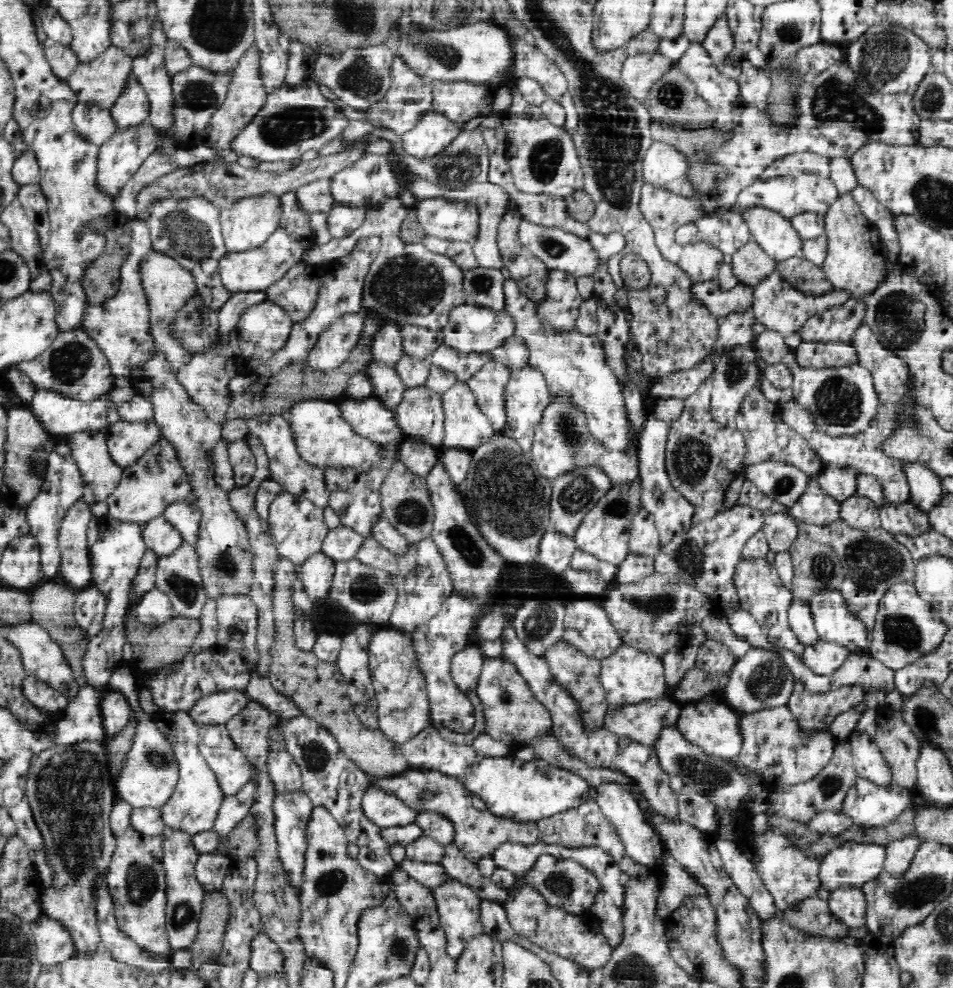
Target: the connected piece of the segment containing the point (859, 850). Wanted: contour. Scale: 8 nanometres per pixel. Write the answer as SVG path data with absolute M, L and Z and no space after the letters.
M848 843L847 846L832 850L819 864L819 881L821 888L834 892L840 888L858 890L865 882L874 880L883 869L885 848L881 845L864 845Z

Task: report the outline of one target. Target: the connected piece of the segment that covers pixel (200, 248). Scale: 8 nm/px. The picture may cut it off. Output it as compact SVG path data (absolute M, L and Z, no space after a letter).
M152 197L143 208L143 216L149 226L153 250L173 258L195 282L196 290L215 310L225 304L230 293L222 286L219 277L219 260L227 253L219 221L220 208L206 197Z

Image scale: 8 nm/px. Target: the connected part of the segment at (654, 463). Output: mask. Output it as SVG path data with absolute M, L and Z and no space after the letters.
M650 414L636 456L639 466L638 475L642 483L641 507L654 517L654 522L660 531L661 543L670 542L674 536L690 530L697 510L697 506L681 490L674 487L666 470L668 434L668 424L656 420Z

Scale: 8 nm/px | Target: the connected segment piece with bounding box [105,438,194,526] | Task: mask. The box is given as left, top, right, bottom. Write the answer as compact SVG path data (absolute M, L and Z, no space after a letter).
M163 438L154 449L142 455L134 464L123 467L123 475L116 492L107 498L108 517L126 524L143 525L163 514L164 507L171 501L186 497L194 502L184 471L178 464L172 446Z

